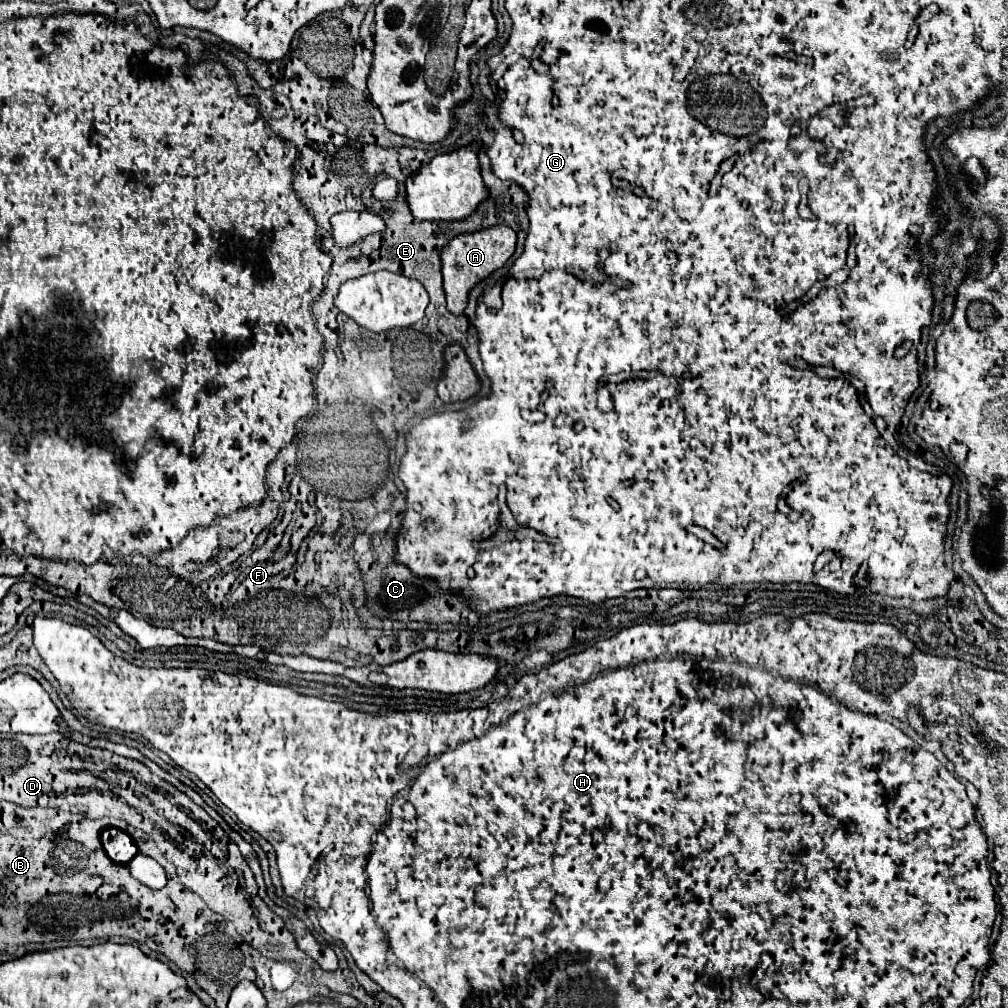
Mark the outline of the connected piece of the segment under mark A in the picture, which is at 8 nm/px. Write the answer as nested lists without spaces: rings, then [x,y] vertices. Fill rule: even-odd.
[[[490,227],[488,231],[476,231],[468,235],[458,235],[452,239],[442,251],[442,275],[444,275],[444,291],[448,301],[448,311],[456,317],[464,315],[468,305],[468,293],[484,281],[494,271],[502,269],[506,261],[514,255],[516,249],[516,233],[510,227]]]

